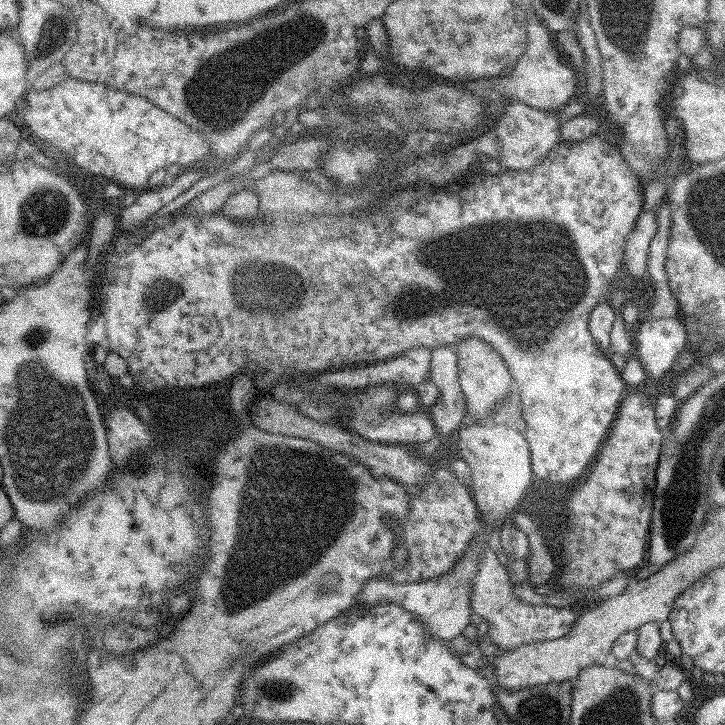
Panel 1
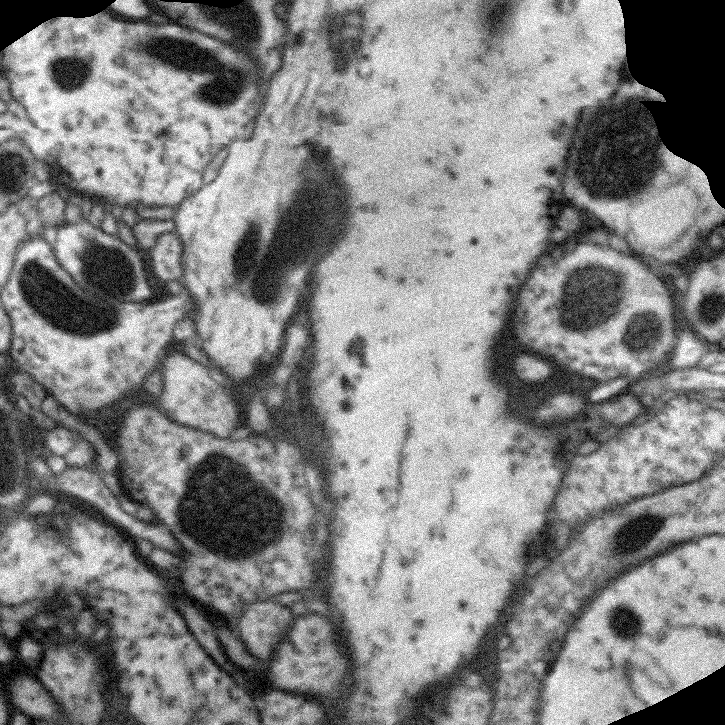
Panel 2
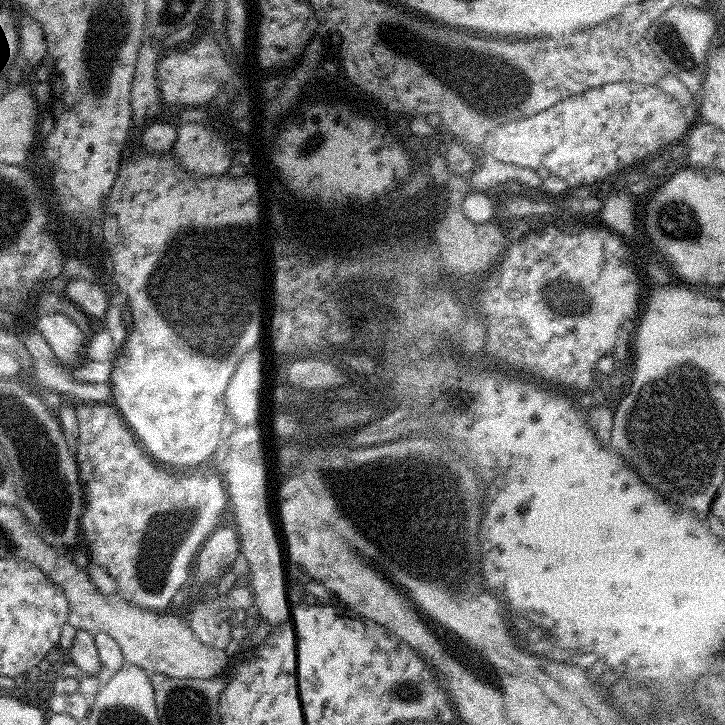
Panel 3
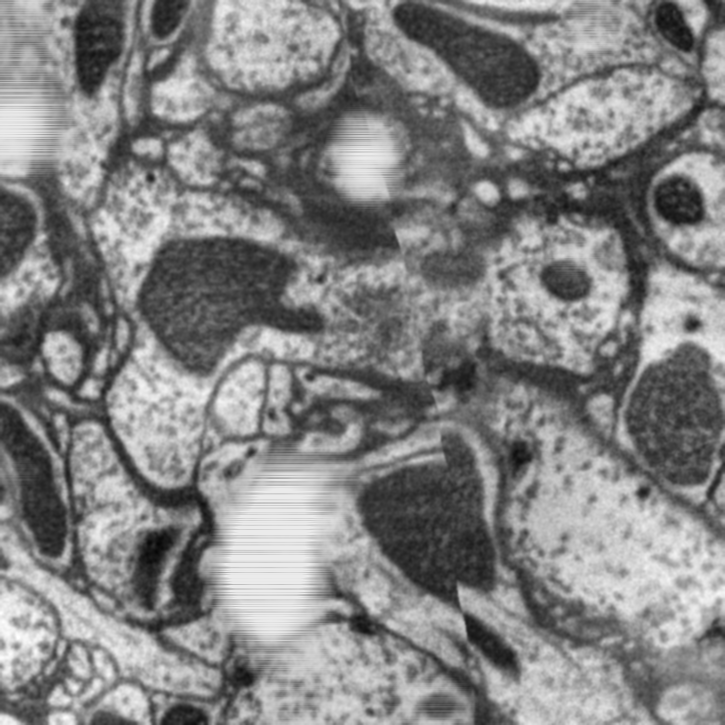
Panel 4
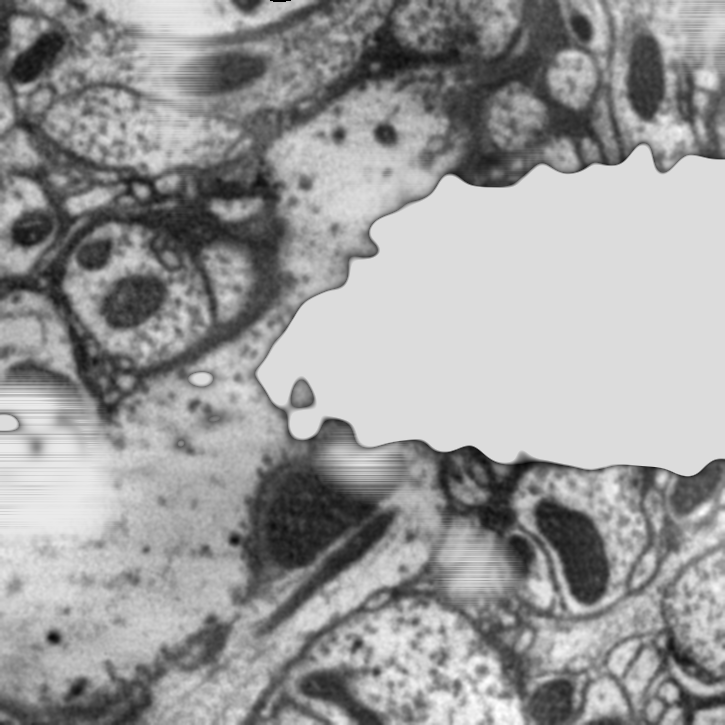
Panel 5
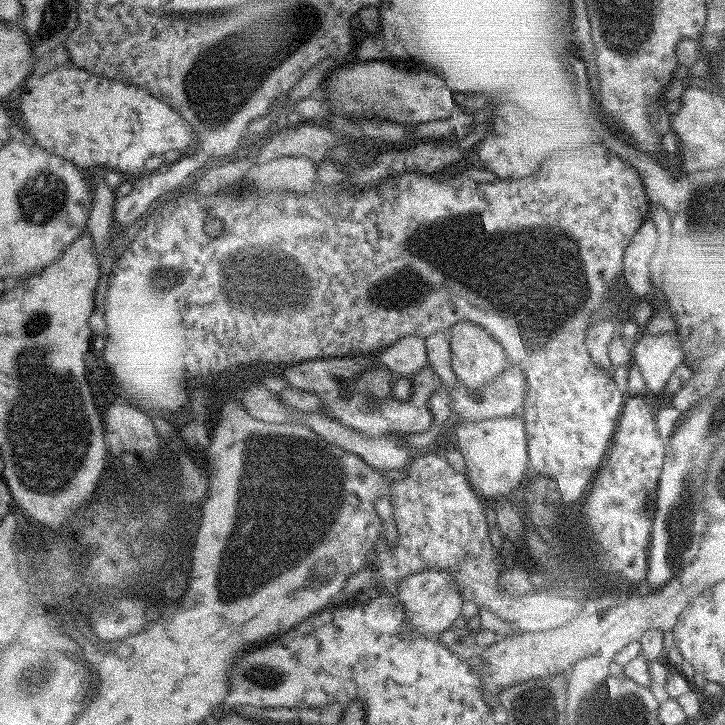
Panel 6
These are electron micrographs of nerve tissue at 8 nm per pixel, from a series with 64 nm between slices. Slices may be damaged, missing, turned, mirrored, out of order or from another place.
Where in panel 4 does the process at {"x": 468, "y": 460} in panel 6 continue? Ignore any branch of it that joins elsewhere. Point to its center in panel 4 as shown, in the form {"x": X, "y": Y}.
{"x": 223, "y": 482}

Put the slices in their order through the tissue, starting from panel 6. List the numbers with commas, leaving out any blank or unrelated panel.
6, 1, 4, 3, 5, 2

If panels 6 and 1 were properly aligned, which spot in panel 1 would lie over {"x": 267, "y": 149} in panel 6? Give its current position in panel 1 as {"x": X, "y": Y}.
{"x": 270, "y": 161}

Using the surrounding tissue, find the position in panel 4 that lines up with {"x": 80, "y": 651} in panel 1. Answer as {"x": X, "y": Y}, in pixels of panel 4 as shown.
{"x": 642, "y": 635}

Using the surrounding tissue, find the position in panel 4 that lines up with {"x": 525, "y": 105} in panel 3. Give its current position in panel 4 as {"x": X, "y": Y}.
{"x": 534, "y": 88}

